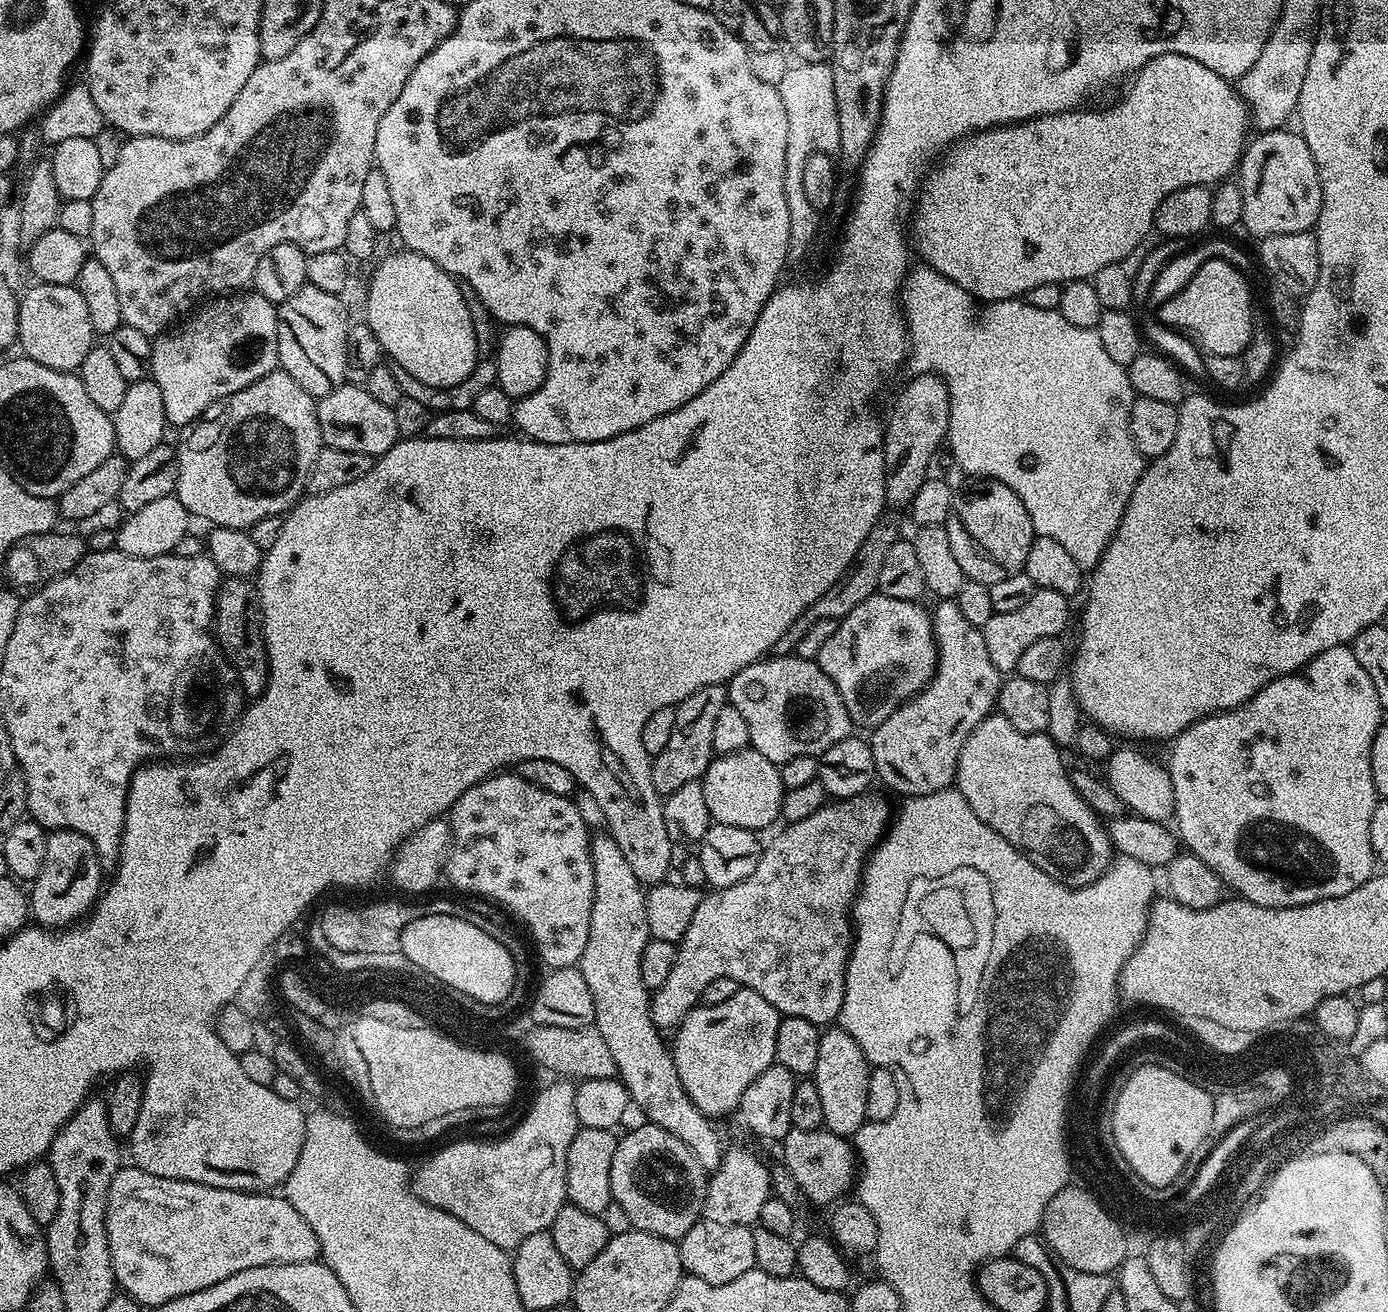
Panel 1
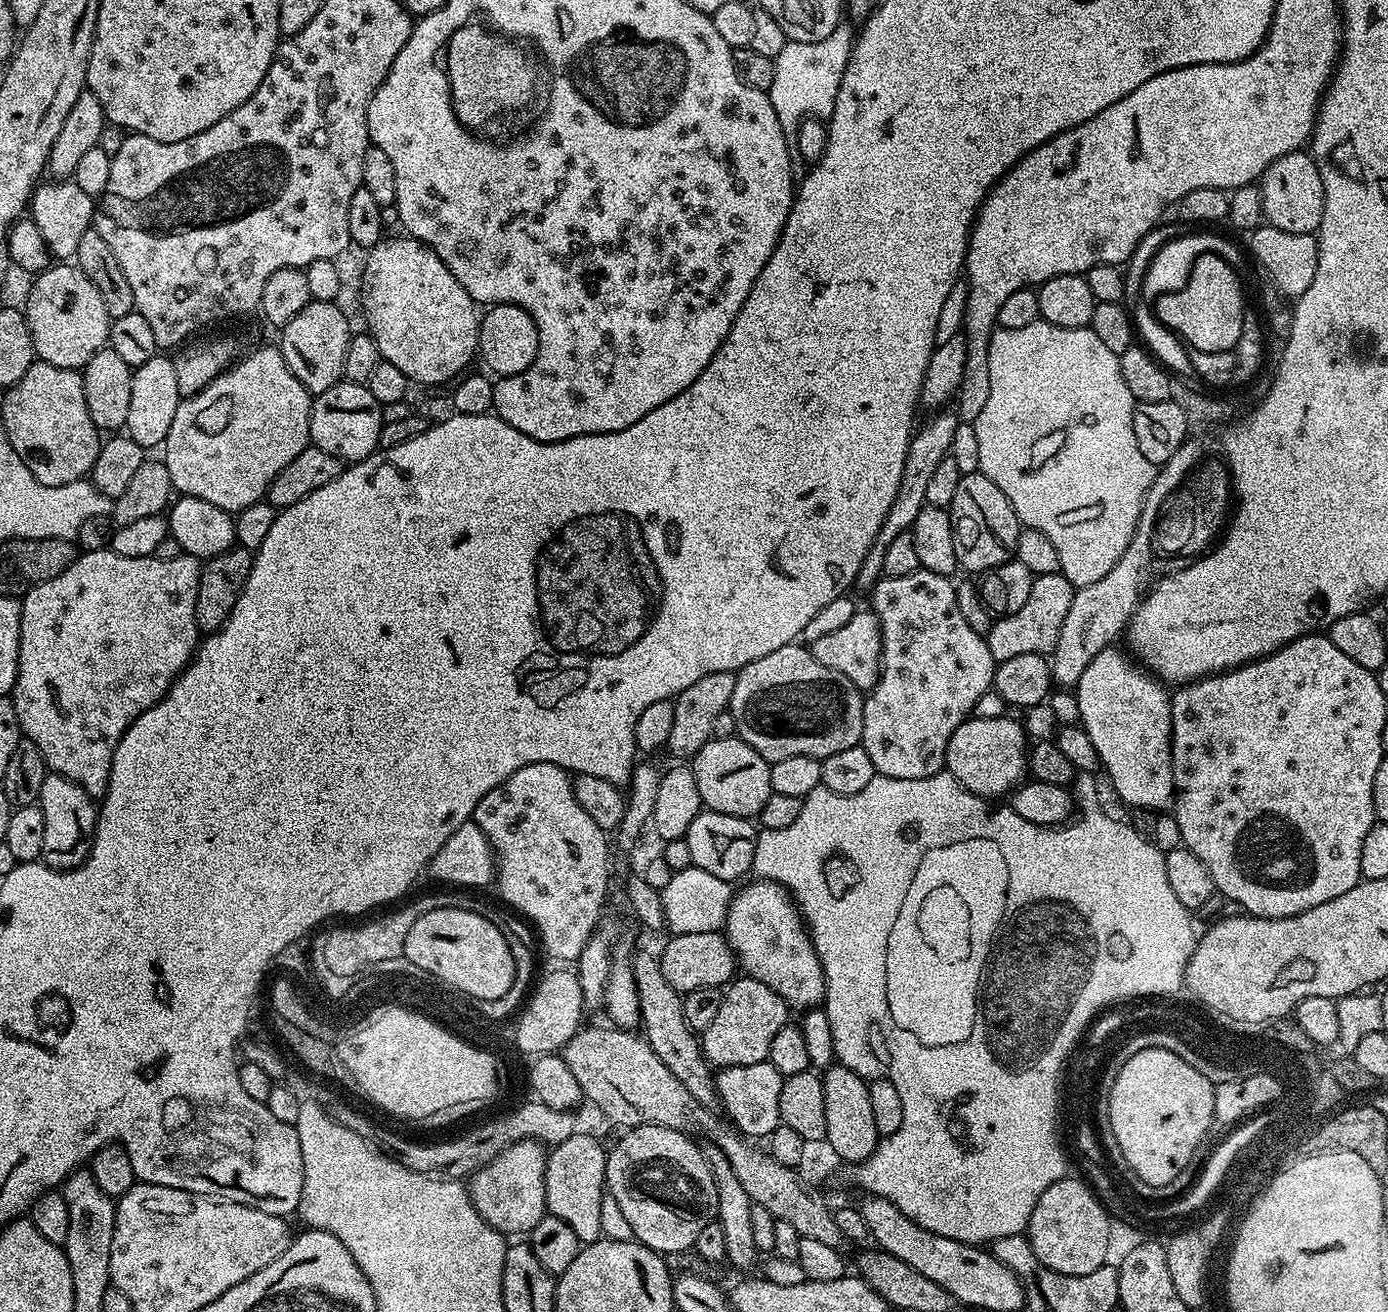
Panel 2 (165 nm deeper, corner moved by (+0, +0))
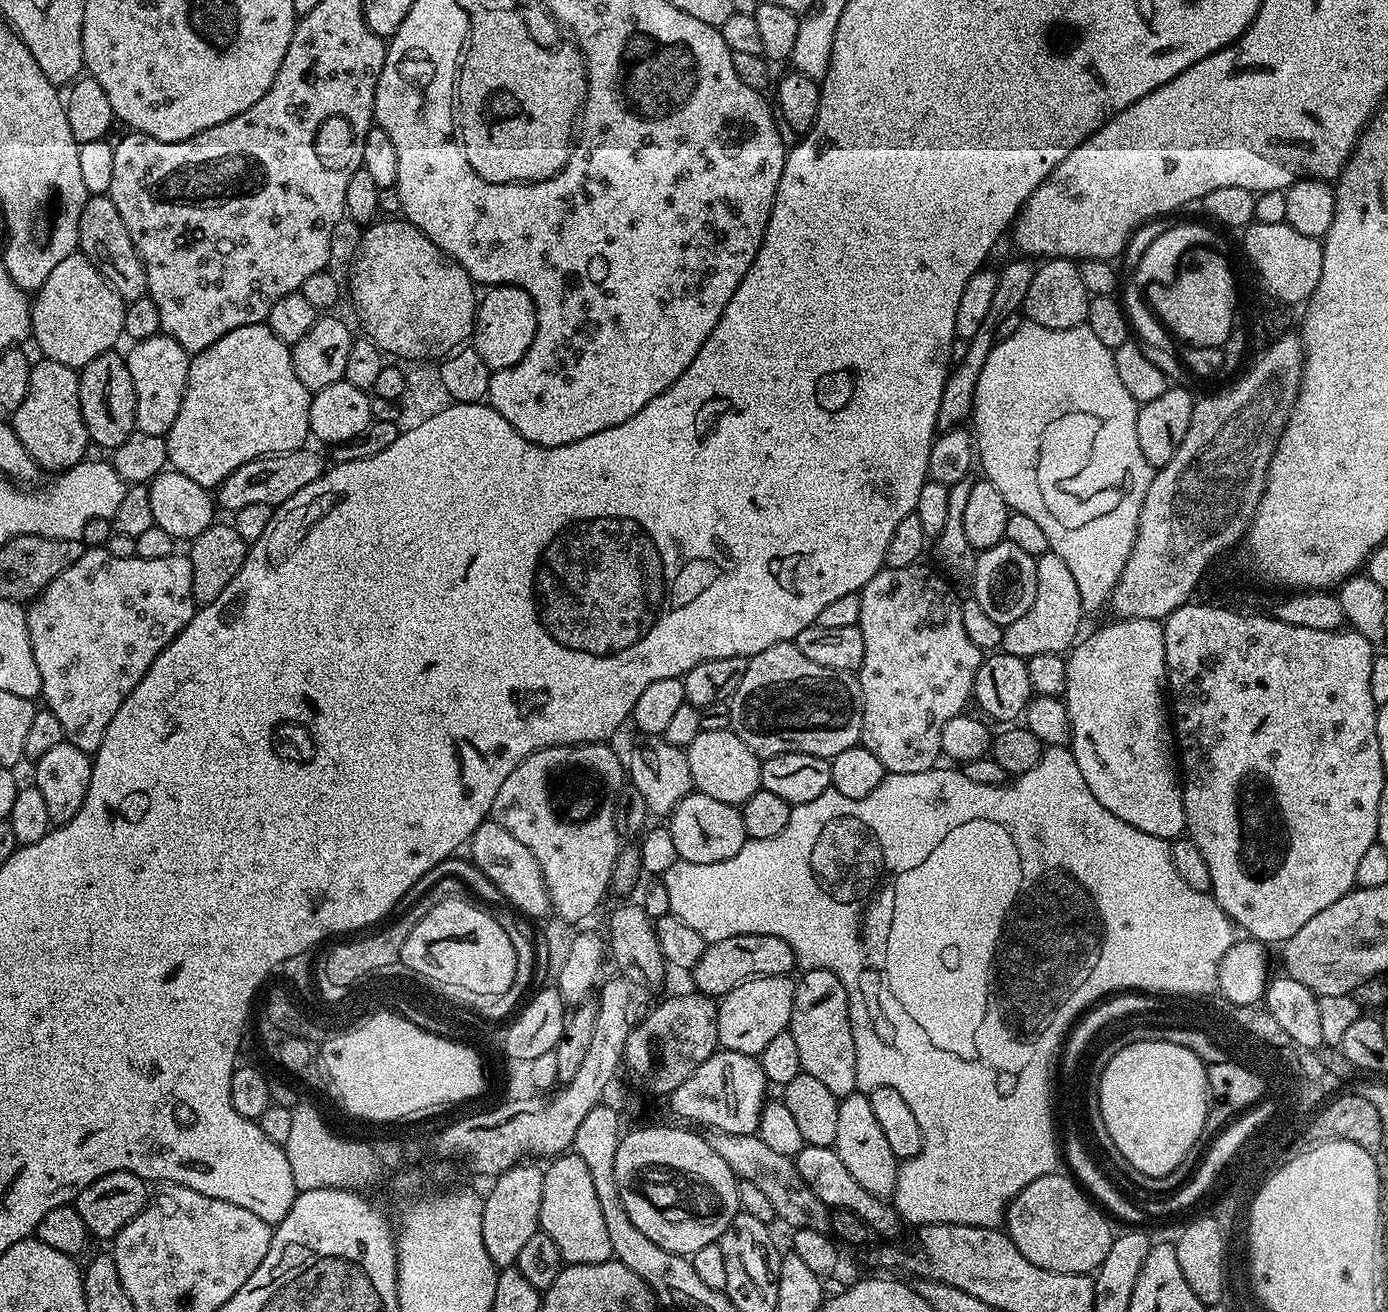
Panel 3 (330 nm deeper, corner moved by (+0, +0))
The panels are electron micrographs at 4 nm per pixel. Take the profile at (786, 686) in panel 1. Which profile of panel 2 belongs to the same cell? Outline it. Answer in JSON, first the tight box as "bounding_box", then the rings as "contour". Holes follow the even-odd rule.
{"bounding_box":[730,642,865,762],"contour":[[[793,642],[782,646],[782,650],[766,654],[766,658],[750,662],[736,673],[730,710],[734,714],[736,735],[758,750],[764,760],[775,762],[795,756],[823,758],[860,744],[864,697],[865,693],[856,688],[850,678],[838,674],[838,670],[830,670],[830,666],[822,666],[822,662],[818,662],[803,643]]]}

